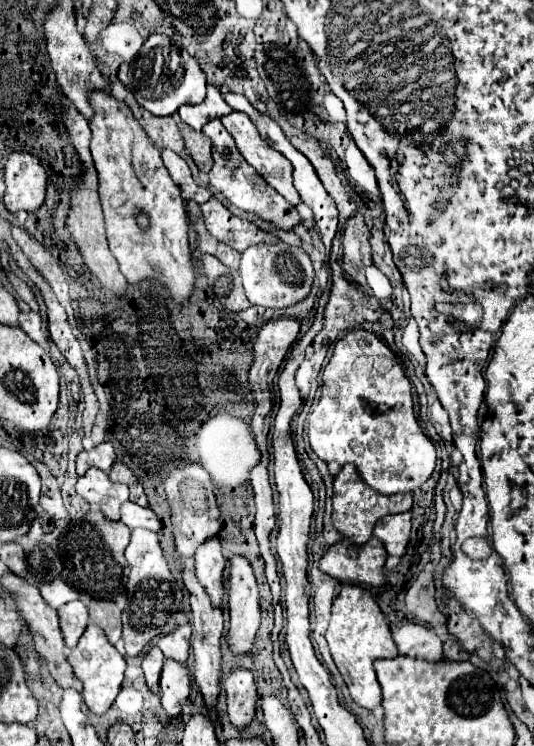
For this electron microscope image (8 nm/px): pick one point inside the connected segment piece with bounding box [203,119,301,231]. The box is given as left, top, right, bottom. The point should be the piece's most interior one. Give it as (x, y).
(231, 175)

